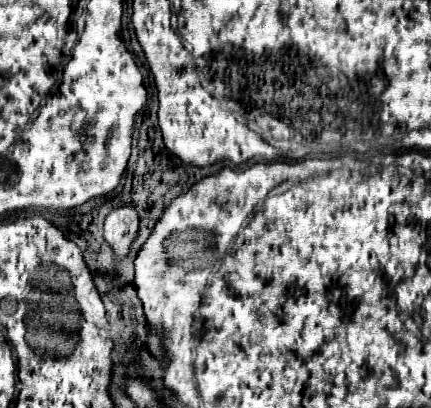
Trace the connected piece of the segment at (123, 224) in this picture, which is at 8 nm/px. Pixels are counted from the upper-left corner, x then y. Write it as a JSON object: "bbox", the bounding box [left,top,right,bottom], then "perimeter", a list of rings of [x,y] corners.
{"bbox":[104,206,138,256],"perimeter":[[[134,206],[112,210],[104,222],[104,238],[114,248],[116,256],[124,256],[138,232],[138,214]]]}

